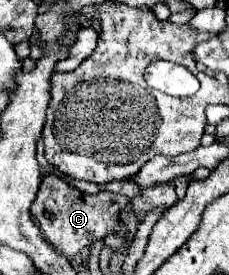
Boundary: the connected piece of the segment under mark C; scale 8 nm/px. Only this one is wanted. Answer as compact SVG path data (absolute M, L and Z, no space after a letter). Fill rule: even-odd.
M44 176L30 212L32 216L36 216L42 236L48 240L48 244L52 244L64 256L72 258L80 250L92 246L96 240L118 230L116 216L124 208L124 200L128 198L122 194L112 194L112 192L84 194L68 186L64 180L56 176Z

